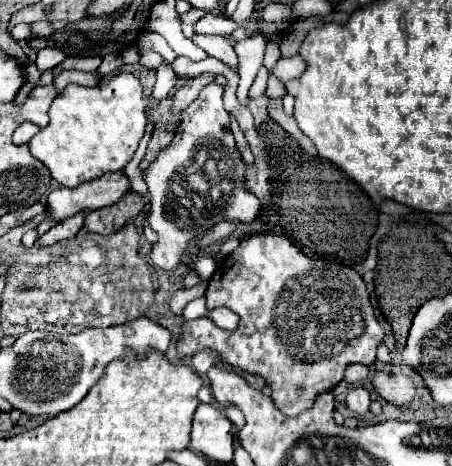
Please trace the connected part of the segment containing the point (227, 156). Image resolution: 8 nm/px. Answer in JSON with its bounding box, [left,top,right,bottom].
[142,86,258,270]

